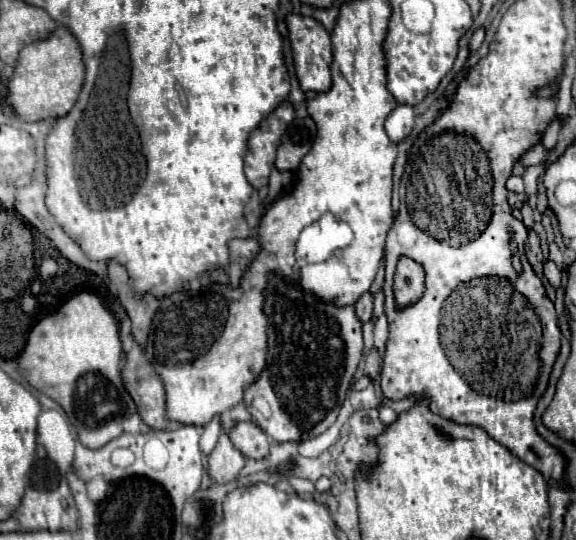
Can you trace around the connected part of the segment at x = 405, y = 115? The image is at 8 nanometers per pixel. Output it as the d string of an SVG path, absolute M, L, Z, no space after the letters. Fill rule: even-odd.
M397 104L397 108L385 120L385 132L393 142L401 142L405 136L409 136L413 122L415 122L413 108L409 104Z

